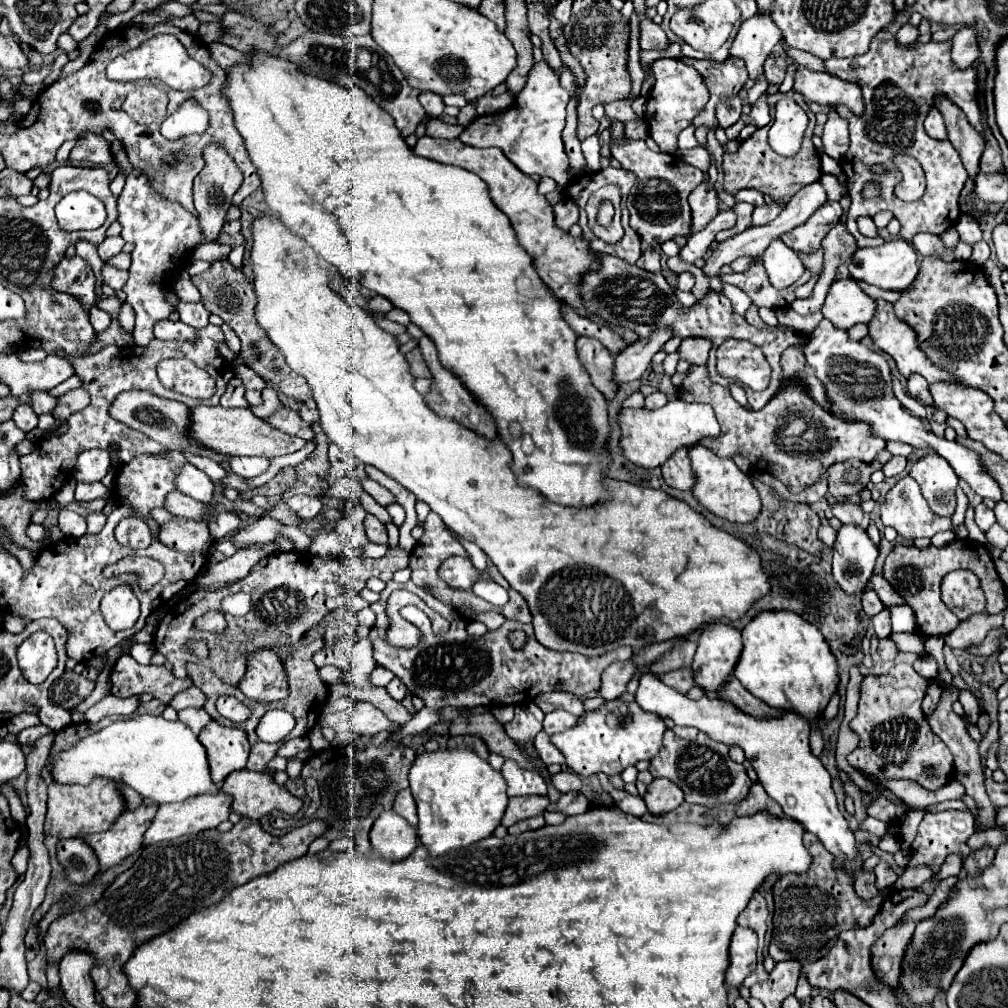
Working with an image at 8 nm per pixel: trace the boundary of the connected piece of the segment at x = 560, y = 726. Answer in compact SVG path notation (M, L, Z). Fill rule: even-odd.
M554 710L550 714L546 714L544 718L544 730L548 736L556 734L556 732L562 732L562 730L568 730L570 726L574 726L578 722L578 716L566 712L566 710Z

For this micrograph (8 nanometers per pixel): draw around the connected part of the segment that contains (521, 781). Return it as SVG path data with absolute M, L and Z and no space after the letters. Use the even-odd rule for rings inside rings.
M506 760L500 772L508 782L508 796L528 796L528 794L546 796L546 782L542 780L542 776L534 770L518 766L516 760Z

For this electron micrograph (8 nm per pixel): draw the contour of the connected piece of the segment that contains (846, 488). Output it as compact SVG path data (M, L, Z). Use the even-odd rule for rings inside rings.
M882 450L872 464L860 462L860 460L846 460L846 462L838 462L832 464L828 468L828 494L832 494L834 498L850 498L854 494L858 494L860 490L866 488L866 484L870 482L872 472L882 470L882 466L892 458L892 454L888 450Z

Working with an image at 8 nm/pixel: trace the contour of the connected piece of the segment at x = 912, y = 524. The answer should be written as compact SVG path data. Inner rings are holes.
M912 476L898 480L898 484L886 494L882 504L882 522L908 540L922 536L932 538L936 532L952 530L950 518L940 518L928 508L920 486Z

